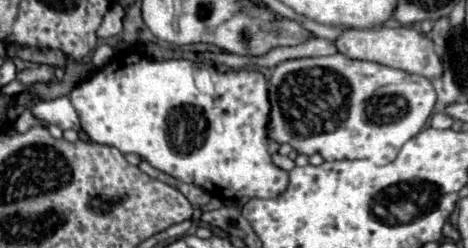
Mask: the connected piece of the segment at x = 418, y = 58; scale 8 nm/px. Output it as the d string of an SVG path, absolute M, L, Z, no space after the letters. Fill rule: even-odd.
M380 27L380 29L370 29L370 31L360 31L360 29L346 29L342 37L336 41L336 47L342 55L348 59L364 59L364 61L374 61L386 67L394 67L406 73L416 73L428 79L436 79L444 75L444 65L440 55L434 51L434 41L424 35L422 31L416 31L412 27Z

